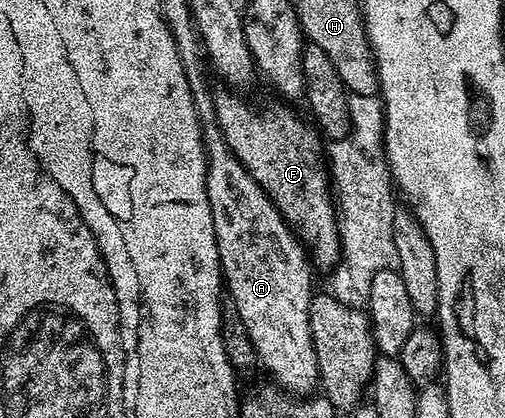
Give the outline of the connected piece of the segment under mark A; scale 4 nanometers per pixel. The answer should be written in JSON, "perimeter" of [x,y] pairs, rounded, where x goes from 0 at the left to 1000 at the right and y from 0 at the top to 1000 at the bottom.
{"perimeter":[[[374,201],[380,234],[388,254],[392,292],[400,311],[400,352],[408,356],[408,455],[412,493],[420,502],[424,548],[428,550],[428,589],[432,620],[440,629],[444,689],[453,718],[475,746],[483,780],[489,782],[491,809],[509,842],[517,878],[527,878],[543,902],[541,916],[562,938],[592,952],[606,952],[632,926],[630,868],[626,837],[618,828],[618,804],[610,780],[610,742],[614,739],[614,641],[616,624],[602,600],[600,586],[586,572],[576,538],[558,524],[550,495],[529,469],[527,457],[511,443],[483,407],[483,397],[459,368],[451,340],[440,328],[432,306],[432,285],[424,270],[420,211],[410,201]]]}

